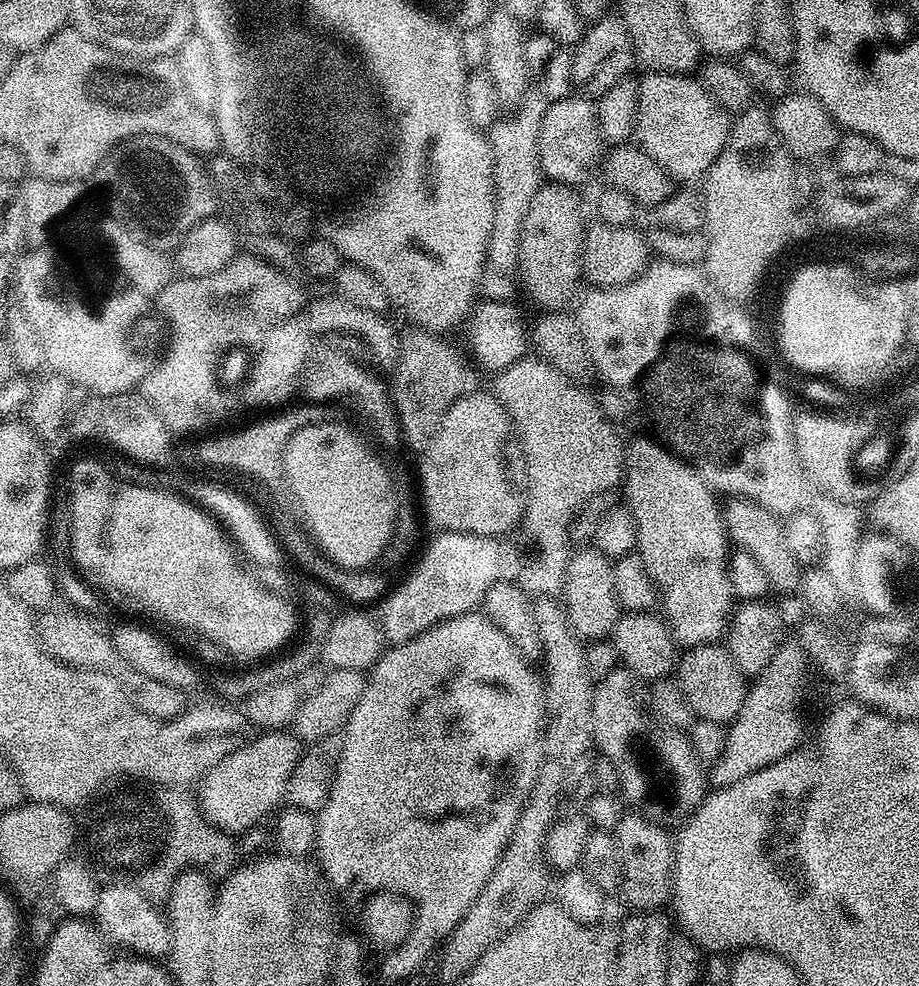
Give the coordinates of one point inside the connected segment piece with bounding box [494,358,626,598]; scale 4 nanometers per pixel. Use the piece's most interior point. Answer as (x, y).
(572, 452)

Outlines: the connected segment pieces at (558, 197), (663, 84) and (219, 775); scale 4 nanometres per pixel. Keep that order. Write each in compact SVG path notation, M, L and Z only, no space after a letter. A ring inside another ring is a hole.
M555 182L541 183L540 188L531 201L530 210L523 219L520 257L518 271L524 279L524 288L528 296L537 304L540 310L560 310L564 303L572 296L576 283L581 283L582 269L584 267L584 234L586 231L586 219L584 220L584 204L575 187L570 184L558 184Z
M649 71L644 74L644 77L639 77L636 89L638 106L636 107L635 143L647 156L654 158L654 162L658 162L662 170L666 170L668 175L677 181L692 180L695 176L696 179L703 177L726 146L730 131L729 113L725 112L718 102L714 102L714 98L701 86L699 79L688 74L676 75Z
M268 730L253 735L247 744L234 750L234 754L226 754L226 758L222 758L222 762L218 762L199 781L200 813L208 823L229 834L239 834L248 828L257 827L263 821L260 819L279 800L285 799L286 782L301 755L301 741L291 731Z

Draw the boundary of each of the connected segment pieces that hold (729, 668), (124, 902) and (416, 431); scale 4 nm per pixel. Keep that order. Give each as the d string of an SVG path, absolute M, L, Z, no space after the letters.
M719 643L697 644L685 652L688 653L685 656L683 653L679 657L674 669L675 679L679 680L682 686L682 694L686 694L699 719L718 722L725 726L731 724L738 710L742 710L746 691L745 673L741 672L740 667L734 662L727 647Z
M112 882L107 886L101 887L100 889L98 906L94 913L95 919L100 919L100 924L98 923L99 931L113 945L121 944L122 947L129 948L129 950L124 950L135 954L137 957L167 957L168 951L170 950L170 934L168 933L167 919L162 915L161 909L159 912L156 909L159 907L149 897L142 895L137 888L133 888L130 884Z
M412 330L400 341L400 359L394 365L396 377L390 380L390 395L400 421L403 443L423 450L431 442L436 427L442 422L446 410L465 391L464 360L443 335Z

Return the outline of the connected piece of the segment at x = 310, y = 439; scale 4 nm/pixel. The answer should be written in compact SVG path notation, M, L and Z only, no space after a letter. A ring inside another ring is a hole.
M314 423L298 429L284 451L282 476L304 514L307 531L316 547L338 568L368 570L381 559L398 519L398 495L393 473L351 432L340 424Z

